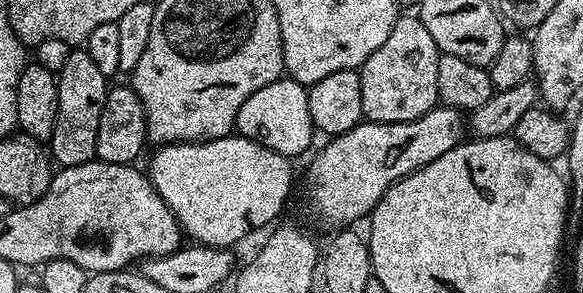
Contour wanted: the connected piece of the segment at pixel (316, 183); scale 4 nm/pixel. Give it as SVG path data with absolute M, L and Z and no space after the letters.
M437 104L433 110L418 116L413 122L360 121L357 126L346 132L329 137L328 142L316 154L316 159L308 166L308 175L304 178L304 190L308 193L308 202L312 210L332 228L344 228L356 221L367 219L372 210L382 200L382 196L399 178L405 178L410 172L430 164L430 160L438 160L438 156L446 156L450 148L459 146L462 141L460 133L466 130L466 118L461 111L453 106Z

